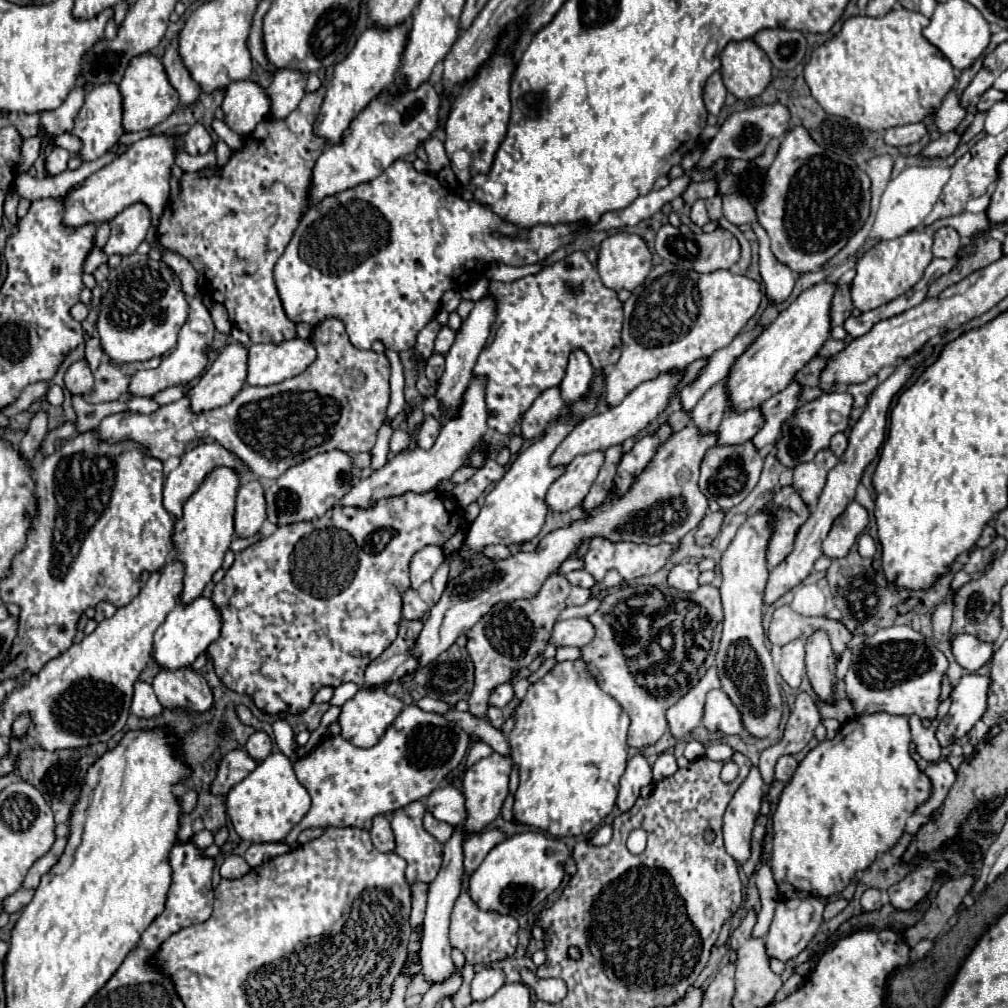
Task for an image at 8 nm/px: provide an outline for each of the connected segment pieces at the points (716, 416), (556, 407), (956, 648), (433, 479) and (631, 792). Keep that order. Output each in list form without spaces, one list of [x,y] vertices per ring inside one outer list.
[[[717,383],[713,385],[695,405],[691,413],[691,423],[699,429],[701,435],[715,433],[721,419],[725,417],[725,407],[727,407],[727,395],[725,395],[725,385]]]
[[[549,387],[535,399],[535,403],[527,409],[527,413],[521,419],[521,435],[527,441],[537,439],[543,429],[565,409],[565,401],[561,397],[559,387]]]
[[[953,635],[951,651],[963,669],[975,673],[979,667],[983,667],[991,659],[993,645],[981,641],[973,635]]]
[[[473,375],[467,391],[463,393],[461,405],[457,407],[455,415],[443,425],[435,445],[429,451],[423,449],[413,449],[413,451],[403,451],[395,459],[391,459],[385,467],[377,469],[371,477],[361,479],[359,485],[355,485],[343,499],[341,505],[351,505],[351,507],[371,507],[375,501],[383,497],[397,497],[403,495],[405,491],[431,491],[437,487],[439,481],[449,479],[471,455],[471,447],[479,443],[489,431],[487,427],[487,407],[485,407],[485,379],[481,375]]]
[[[633,755],[627,761],[627,769],[621,777],[617,807],[621,811],[629,811],[635,805],[635,801],[639,797],[639,789],[643,785],[651,785],[651,765],[647,763],[647,759],[643,755]]]

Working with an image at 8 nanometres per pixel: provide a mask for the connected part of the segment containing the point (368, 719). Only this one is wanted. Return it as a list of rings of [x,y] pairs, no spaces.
[[[359,689],[359,693],[341,707],[337,719],[341,737],[357,747],[373,747],[401,709],[403,703],[385,689]]]

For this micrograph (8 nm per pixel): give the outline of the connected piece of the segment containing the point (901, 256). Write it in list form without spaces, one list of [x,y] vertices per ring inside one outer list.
[[[911,231],[897,239],[889,239],[873,245],[857,263],[857,273],[851,281],[853,305],[859,311],[871,311],[907,293],[923,277],[925,267],[933,259],[931,245],[933,245],[933,237],[925,231]]]

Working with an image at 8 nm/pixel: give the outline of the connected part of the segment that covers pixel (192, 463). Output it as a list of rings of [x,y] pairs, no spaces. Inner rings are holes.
[[[199,443],[197,447],[187,451],[181,457],[179,467],[173,469],[163,483],[163,507],[175,519],[179,519],[179,515],[183,513],[183,503],[191,497],[191,493],[195,493],[207,473],[217,465],[233,467],[239,473],[243,471],[241,463],[217,443]]]

